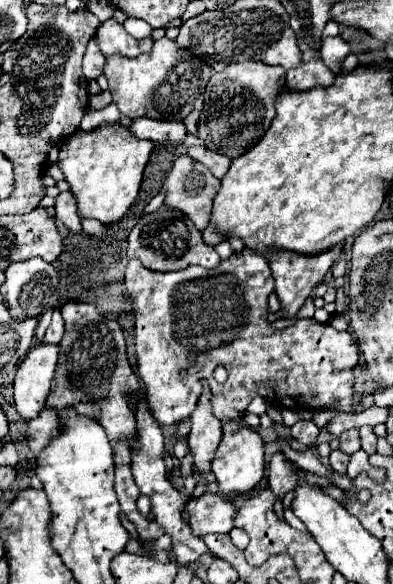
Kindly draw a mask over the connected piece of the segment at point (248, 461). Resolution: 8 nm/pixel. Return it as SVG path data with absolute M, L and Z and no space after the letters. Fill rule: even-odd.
M226 421L222 431L224 435L220 447L216 449L212 459L212 473L216 475L220 493L232 495L252 491L264 475L264 441L254 429L250 429L248 425L240 425L236 421Z

